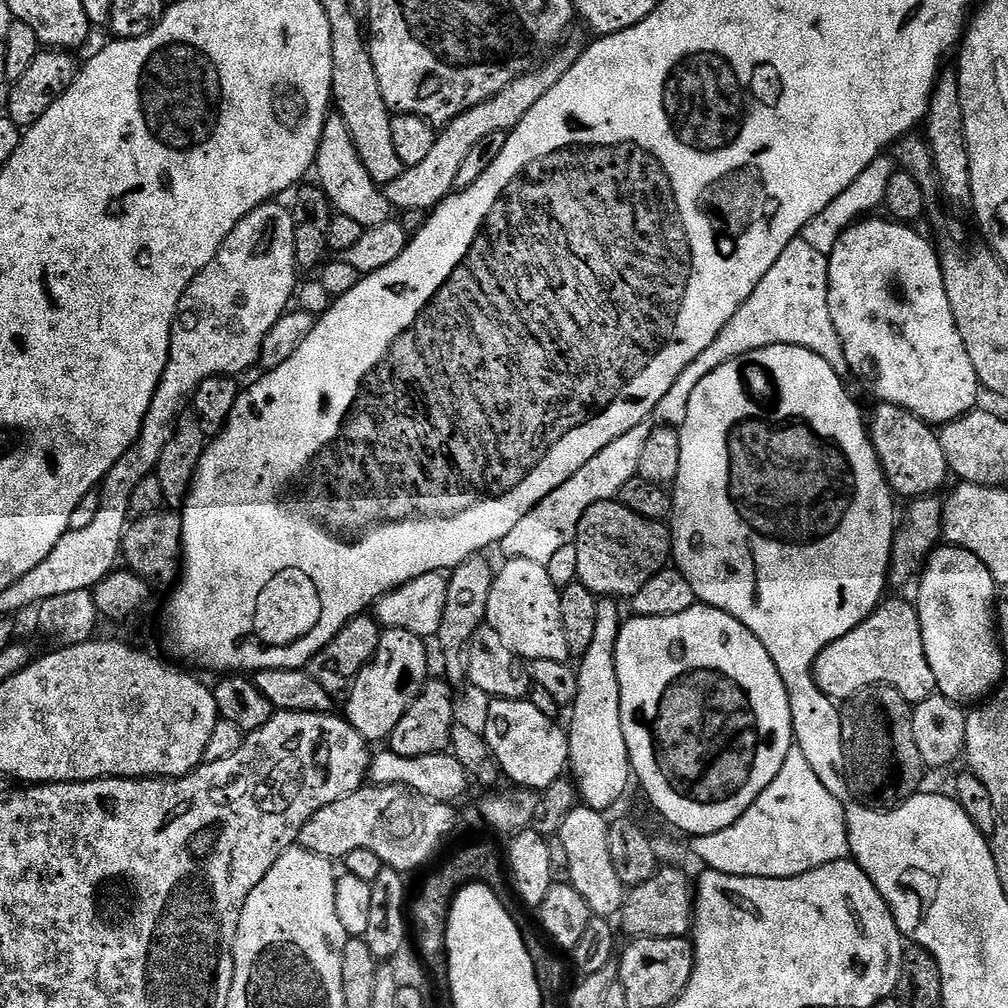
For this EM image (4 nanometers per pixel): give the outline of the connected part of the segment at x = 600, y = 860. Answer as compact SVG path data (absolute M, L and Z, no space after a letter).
M577 806L562 825L564 848L568 851L569 862L572 863L571 883L576 885L589 909L600 916L608 916L611 912L619 913L626 899L626 887L624 888L623 882L620 881L620 874L608 850L608 840L604 837L608 832L608 824L604 818L601 811Z

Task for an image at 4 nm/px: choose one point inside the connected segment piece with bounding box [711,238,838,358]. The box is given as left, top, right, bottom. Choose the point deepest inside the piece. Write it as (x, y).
(793, 305)

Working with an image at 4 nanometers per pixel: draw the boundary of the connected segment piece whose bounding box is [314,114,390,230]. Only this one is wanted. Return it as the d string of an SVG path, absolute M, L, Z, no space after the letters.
M329 115L322 134L320 152L316 155L314 172L315 175L320 175L319 185L339 215L354 218L365 230L376 228L390 219L389 202L383 194L381 185L373 180L370 170L364 164L364 159L360 157L360 151L352 141L352 133L343 115Z

